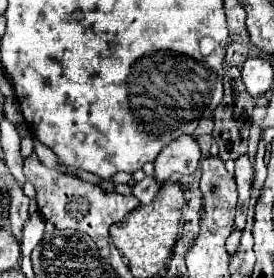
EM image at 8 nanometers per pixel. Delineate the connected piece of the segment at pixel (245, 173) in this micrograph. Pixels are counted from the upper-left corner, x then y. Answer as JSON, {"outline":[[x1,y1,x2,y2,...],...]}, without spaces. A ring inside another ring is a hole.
{"outline":[[239,156,235,160,235,182,237,182,237,216,235,216,235,228,243,230,245,228,245,218,247,218,247,204,249,204,249,192,251,192,251,182,253,182,253,164,249,156]]}

